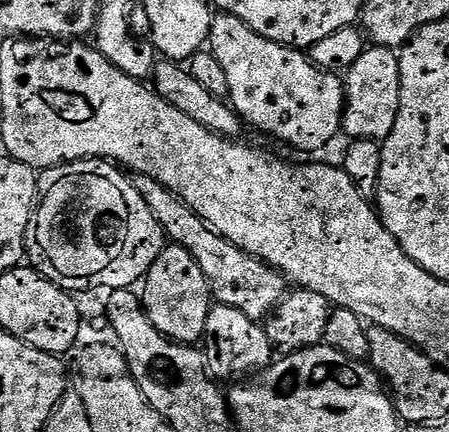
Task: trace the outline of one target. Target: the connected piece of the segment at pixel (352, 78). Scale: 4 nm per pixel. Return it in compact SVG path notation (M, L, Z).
M370 47L361 55L358 63L354 63L347 70L346 81L350 86L350 120L346 125L346 133L349 133L350 138L380 143L394 131L402 99L400 58L401 54L396 49Z

